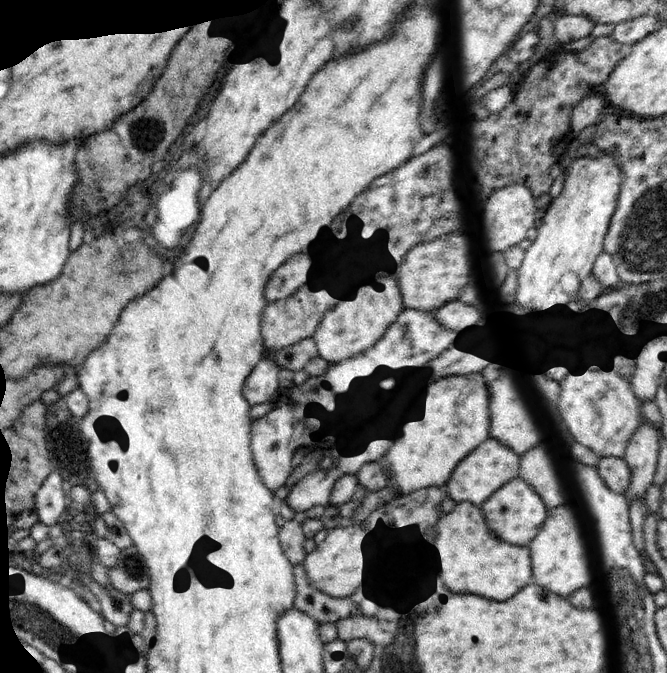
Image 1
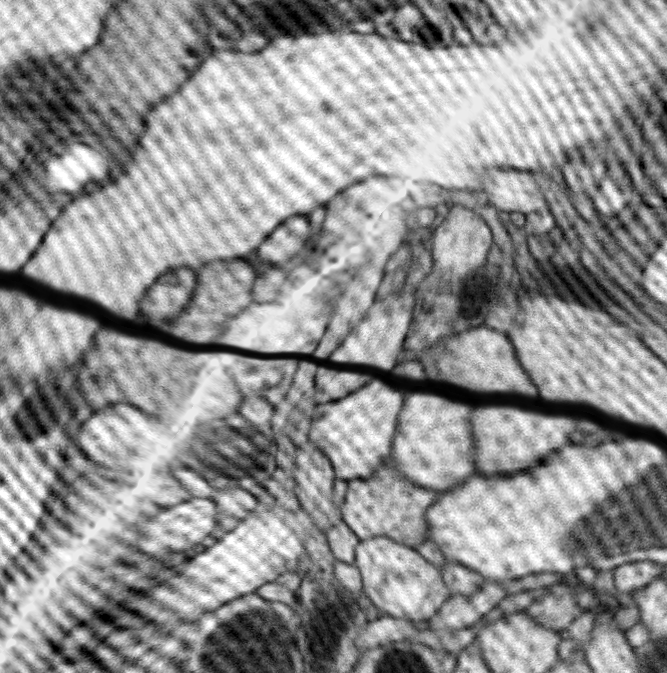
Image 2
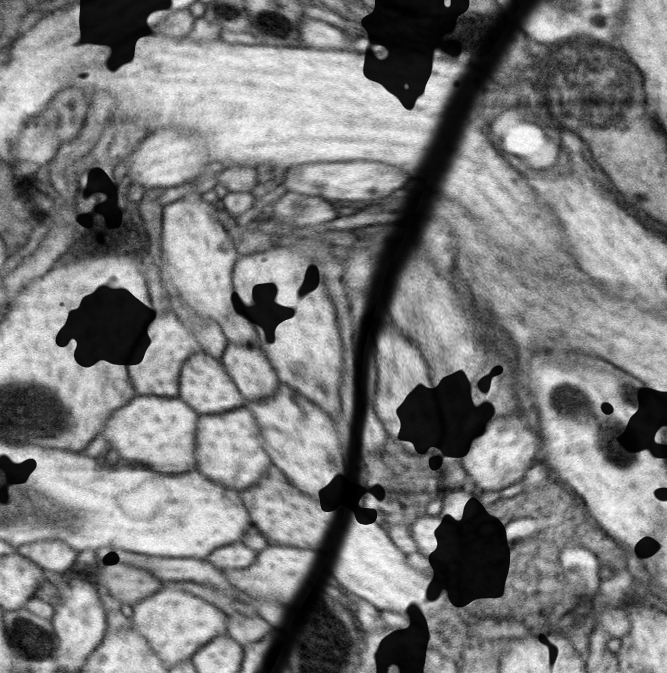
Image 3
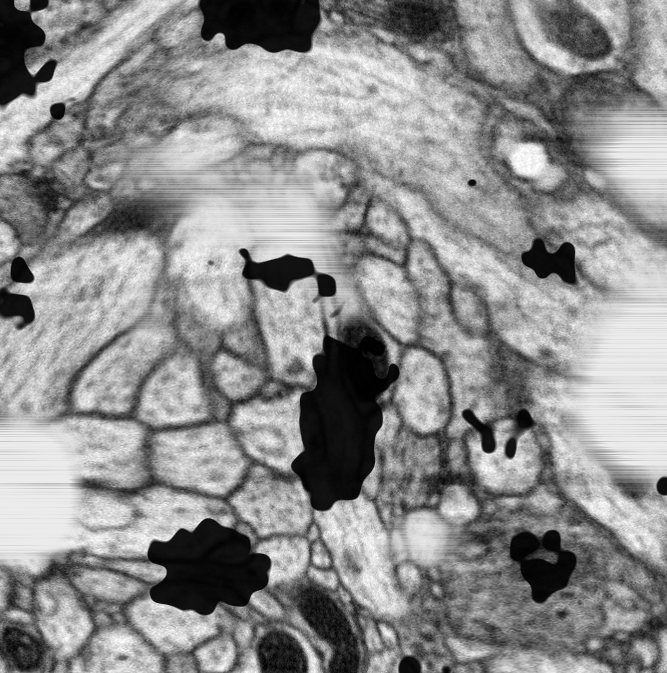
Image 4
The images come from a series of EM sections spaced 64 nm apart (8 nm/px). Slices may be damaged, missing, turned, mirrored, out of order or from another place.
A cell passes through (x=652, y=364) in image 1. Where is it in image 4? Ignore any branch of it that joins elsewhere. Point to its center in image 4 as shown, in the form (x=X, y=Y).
(x=258, y=598)

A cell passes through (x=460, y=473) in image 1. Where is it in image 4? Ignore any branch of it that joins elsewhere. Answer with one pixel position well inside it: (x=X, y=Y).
(x=239, y=379)

